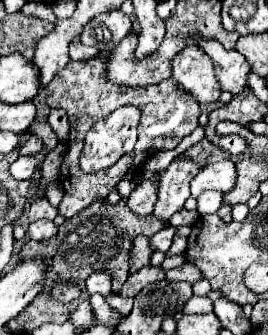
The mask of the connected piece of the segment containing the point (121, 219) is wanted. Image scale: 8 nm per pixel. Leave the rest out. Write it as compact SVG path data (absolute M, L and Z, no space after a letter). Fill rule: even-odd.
M124 198L118 204L110 204L108 200L96 200L90 206L86 206L86 210L66 220L58 228L56 238L50 238L46 242L28 240L22 246L20 260L32 258L32 254L50 258L52 272L60 274L60 278L64 280L74 280L82 292L84 292L86 278L98 270L110 270L112 286L122 286L124 280L128 278L128 260L130 260L130 248L134 244L134 238L138 234L152 236L162 228L166 228L166 222L160 222L152 214L150 216L134 214L126 206Z

